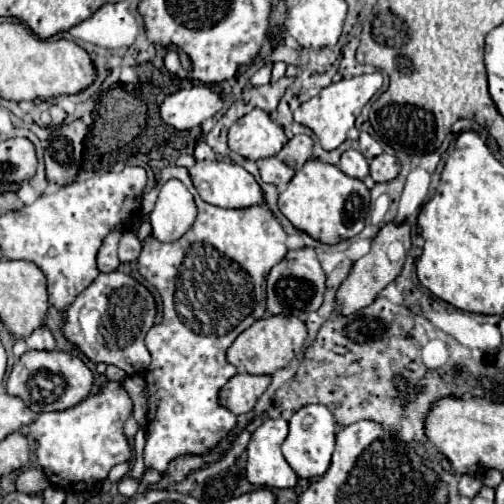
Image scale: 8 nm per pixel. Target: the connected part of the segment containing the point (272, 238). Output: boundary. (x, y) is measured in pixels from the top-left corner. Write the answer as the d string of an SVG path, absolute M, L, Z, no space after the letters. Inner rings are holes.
M165 166L161 170L155 188L143 196L141 212L137 216L137 222L133 224L133 232L139 236L143 246L141 256L137 260L137 270L149 284L157 288L163 300L163 320L161 324L155 324L145 336L147 350L151 352L151 364L143 372L147 398L147 442L143 458L147 468L153 468L159 474L163 474L173 458L183 454L207 452L213 446L217 446L217 442L237 426L237 416L219 402L219 390L227 384L229 378L237 374L237 368L227 362L225 352L243 330L247 330L253 322L263 318L265 280L269 270L287 254L287 234L263 204L227 210L203 202L193 184L189 182L187 168L179 166ZM171 178L181 180L189 188L199 212L195 224L185 232L185 236L181 236L175 242L159 242L151 236L149 214L155 206L161 186Z

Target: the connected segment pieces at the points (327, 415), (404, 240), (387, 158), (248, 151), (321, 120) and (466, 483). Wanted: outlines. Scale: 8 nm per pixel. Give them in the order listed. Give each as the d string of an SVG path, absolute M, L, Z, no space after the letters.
M309 404L297 410L289 420L289 436L283 442L281 450L289 466L297 472L299 478L321 478L331 464L335 450L337 422L335 416L323 404Z
M385 224L379 234L371 240L371 252L365 254L363 258L359 258L351 272L347 274L347 278L341 282L341 286L337 288L337 306L335 306L335 314L337 316L349 316L353 312L359 312L361 308L367 308L369 304L373 304L373 300L377 298L377 294L397 278L397 274L401 272L407 252L411 248L411 236L409 236L409 226L407 224Z
M379 154L373 160L369 160L371 166L371 178L375 182L389 182L395 180L399 174L399 160L391 154Z
M255 108L253 112L239 118L229 130L229 148L249 160L271 158L287 144L287 136L271 116Z
M381 72L363 74L363 76L355 76L355 78L343 78L331 86L323 88L315 98L301 104L295 112L295 122L311 128L325 150L335 150L337 146L341 146L345 142L347 132L353 128L355 118L359 116L361 108L371 100L371 96L377 90L381 90L381 86L383 86Z
M463 474L459 480L459 492L461 496L467 496L467 498L473 498L481 490L481 486L483 486L481 478L473 474Z

